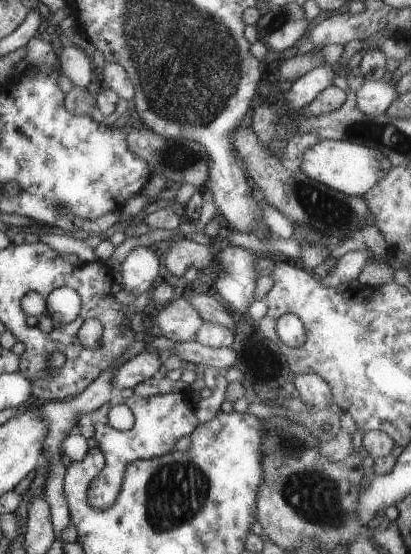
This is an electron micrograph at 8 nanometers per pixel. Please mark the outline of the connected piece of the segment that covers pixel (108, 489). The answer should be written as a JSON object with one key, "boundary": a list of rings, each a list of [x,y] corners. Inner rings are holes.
{"boundary":[[[135,392],[125,399],[111,398],[90,411],[89,417],[94,427],[93,439],[97,448],[102,453],[104,466],[97,475],[90,479],[85,495],[88,504],[95,509],[104,510],[118,496],[120,481],[123,477],[125,466],[138,459],[149,459],[162,456],[173,449],[174,443],[184,435],[190,435],[199,423],[194,414],[194,404],[189,393],[167,392],[151,397],[142,397]],[[118,401],[128,405],[133,412],[133,425],[124,431],[117,431],[109,425],[107,412]]]}

